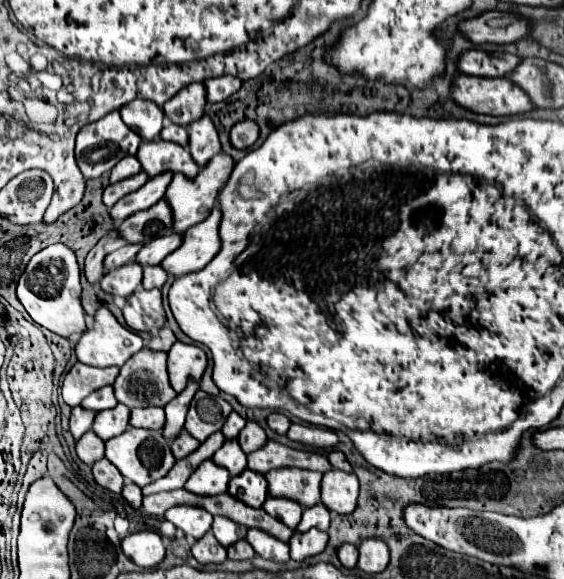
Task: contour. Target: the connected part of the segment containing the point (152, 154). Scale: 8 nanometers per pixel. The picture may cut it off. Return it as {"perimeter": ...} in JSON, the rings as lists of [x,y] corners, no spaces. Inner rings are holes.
{"perimeter":[[[154,139],[154,141],[142,141],[138,153],[136,153],[142,169],[152,177],[162,171],[172,173],[184,173],[186,177],[196,177],[200,171],[198,165],[194,165],[194,159],[190,157],[190,151],[186,151],[180,145]]]}

